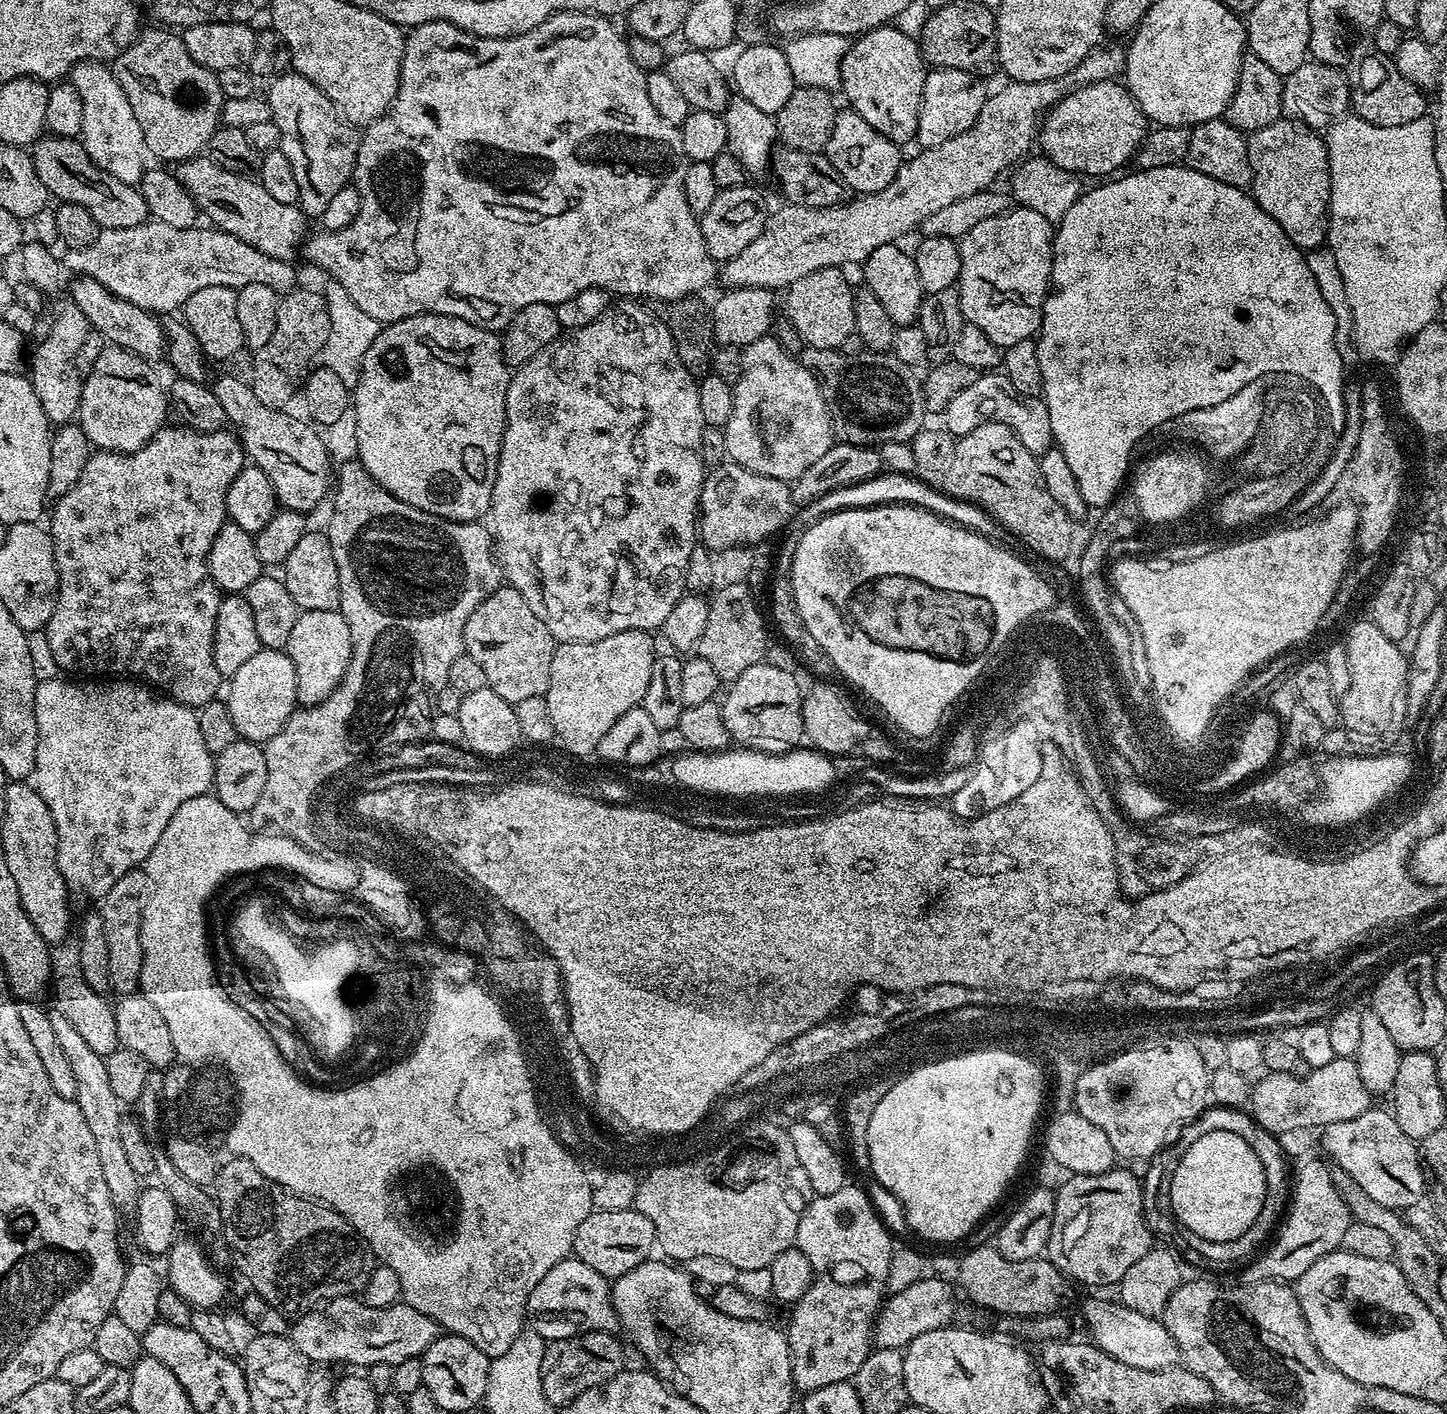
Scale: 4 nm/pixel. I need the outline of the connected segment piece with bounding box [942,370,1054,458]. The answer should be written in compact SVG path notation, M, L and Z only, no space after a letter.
M993 370L980 375L967 390L962 390L952 398L942 413L942 427L954 437L965 436L983 424L1001 424L1016 435L1018 442L1026 446L1038 458L1054 446L1050 410L1038 396L1027 396L1019 392L1006 378L1003 371Z

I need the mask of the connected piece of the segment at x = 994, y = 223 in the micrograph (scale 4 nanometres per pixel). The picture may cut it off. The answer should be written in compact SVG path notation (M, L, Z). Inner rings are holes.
M1021 206L978 222L960 237L958 291L967 323L978 326L1000 349L1031 340L1040 331L1044 299L1052 283L1054 225Z

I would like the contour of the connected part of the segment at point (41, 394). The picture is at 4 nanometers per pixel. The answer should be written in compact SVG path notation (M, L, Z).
M68 302L50 320L49 330L38 340L39 344L30 358L30 379L35 394L42 404L49 423L63 425L77 417L80 409L81 386L83 379L77 368L78 349L86 340L90 330L88 319L75 304Z

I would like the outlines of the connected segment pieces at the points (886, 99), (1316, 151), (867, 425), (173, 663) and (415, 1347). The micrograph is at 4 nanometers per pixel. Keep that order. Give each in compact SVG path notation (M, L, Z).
M895 26L875 28L855 37L840 67L842 93L852 103L849 104L851 111L858 113L870 126L874 126L878 134L882 134L887 140L895 140L901 146L907 145L907 140L911 141L918 130L918 114L927 77L926 61L917 37L907 36L902 29Z
M1281 118L1248 136L1252 167L1250 194L1286 230L1290 242L1302 250L1320 250L1328 238L1330 162L1328 145L1315 131L1295 118Z
M817 348L814 352L816 380L832 416L835 439L842 444L861 446L912 441L926 424L921 377L891 354L865 351L864 356L847 355L852 356L834 348Z
M165 426L159 428L152 436L152 443L142 446L131 454L118 452L93 451L85 463L85 468L74 486L64 496L55 501L56 509L52 512L52 545L58 566L60 593L56 599L56 609L47 626L50 651L54 653L57 669L64 674L85 672L85 677L100 678L135 678L153 689L159 690L167 699L177 700L187 708L199 710L204 705L217 699L216 687L221 687L222 678L214 666L212 651L214 650L214 622L218 618L218 606L222 593L216 587L212 577L208 575L208 555L210 546L214 546L214 538L222 530L228 520L226 494L238 478L238 474L246 466L246 453L243 445L232 430L222 432L196 432L193 428L183 426Z
M355 1295L334 1298L305 1316L295 1317L293 1324L296 1325L290 1331L292 1345L302 1350L309 1362L316 1363L317 1360L320 1364L357 1364L360 1370L366 1370L372 1364L395 1366L407 1360L415 1360L423 1356L425 1350L442 1334L440 1325L426 1314L414 1310L414 1306L403 1302L391 1304L388 1308L366 1306L363 1299Z

